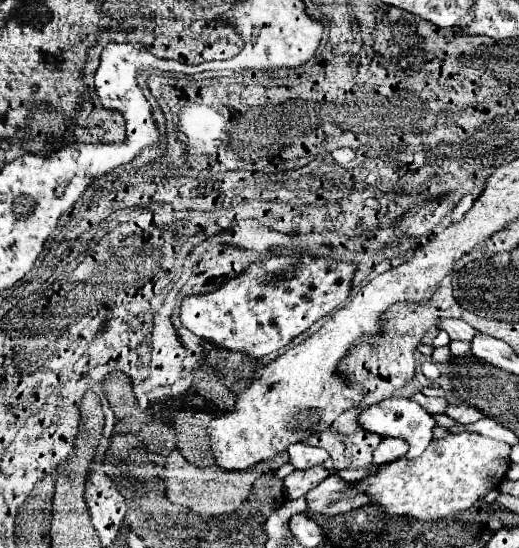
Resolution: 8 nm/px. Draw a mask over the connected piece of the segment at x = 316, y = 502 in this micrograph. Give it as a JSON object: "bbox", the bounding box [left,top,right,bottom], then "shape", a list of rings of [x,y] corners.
{"bbox":[303,474,371,516],"shape":[[[331,474],[319,486],[315,486],[313,490],[309,490],[305,494],[307,512],[303,512],[303,514],[305,516],[309,516],[309,514],[337,516],[337,514],[345,514],[349,510],[355,510],[355,508],[365,506],[365,504],[371,502],[371,498],[367,494],[359,494],[355,498],[339,498],[339,500],[335,500],[333,494],[347,490],[347,486],[349,486],[349,482],[341,480],[337,474]]]}

